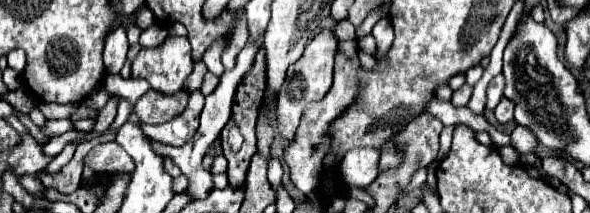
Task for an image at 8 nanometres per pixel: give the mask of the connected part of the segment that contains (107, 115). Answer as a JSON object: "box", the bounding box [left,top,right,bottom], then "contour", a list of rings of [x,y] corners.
{"box":[76,97,118,143],"contour":[[[110,97],[105,107],[98,112],[98,118],[95,124],[95,128],[91,133],[86,136],[83,140],[76,140],[78,143],[83,141],[90,141],[92,138],[101,135],[110,124],[114,121],[117,115],[118,101],[114,97]]]}

